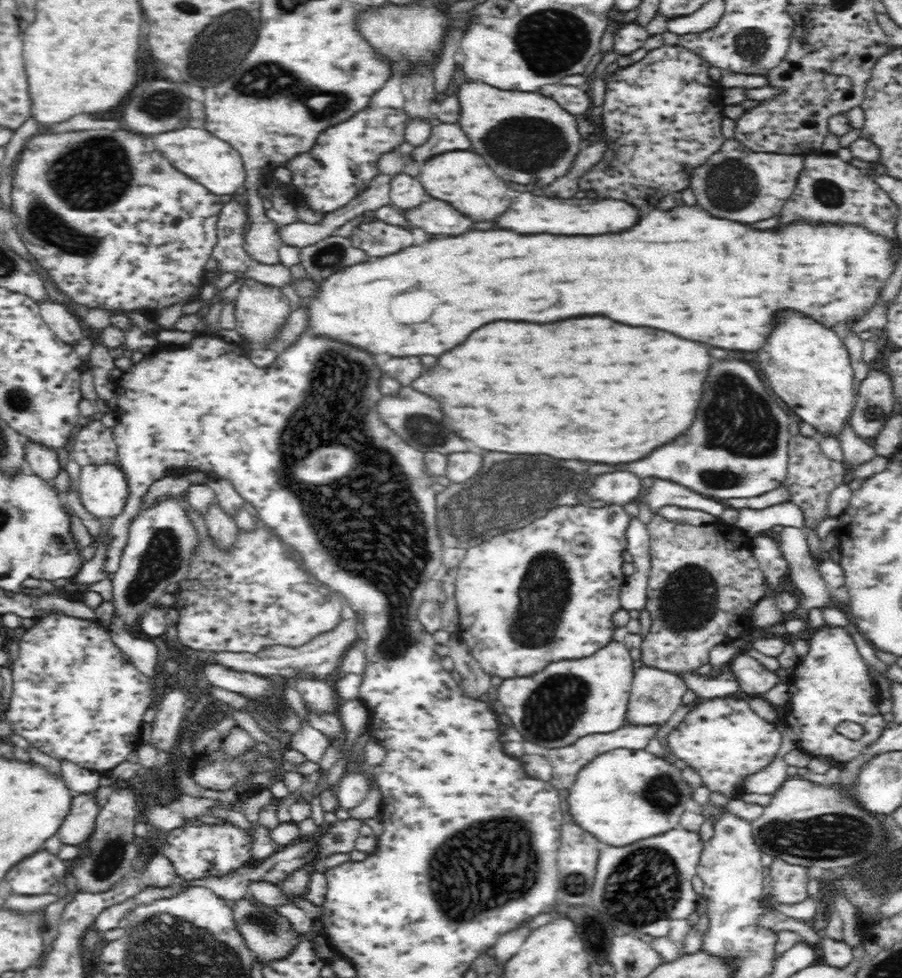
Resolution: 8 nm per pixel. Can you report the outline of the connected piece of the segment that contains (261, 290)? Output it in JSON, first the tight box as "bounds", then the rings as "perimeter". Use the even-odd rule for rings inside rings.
{"bounds":[234,279,291,344],"perimeter":[[[246,279],[240,286],[240,292],[234,304],[235,330],[242,337],[248,337],[252,344],[266,344],[275,338],[278,328],[291,314],[291,305],[288,298],[282,293],[280,287],[274,287],[258,282],[254,279]]]}

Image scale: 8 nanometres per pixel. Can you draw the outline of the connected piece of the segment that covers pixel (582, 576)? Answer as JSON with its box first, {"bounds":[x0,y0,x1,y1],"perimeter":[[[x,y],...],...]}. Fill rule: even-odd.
{"bounds":[454,504,633,679],"perimeter":[[[610,504],[604,507],[589,507],[587,505],[577,505],[576,508],[554,508],[550,510],[547,516],[536,518],[528,527],[521,530],[510,532],[504,535],[492,537],[480,546],[470,548],[467,556],[463,559],[463,564],[458,567],[456,574],[456,588],[454,588],[454,600],[459,614],[459,631],[460,639],[469,646],[472,657],[476,659],[476,663],[492,676],[500,676],[503,679],[528,677],[538,672],[544,671],[550,663],[560,661],[576,661],[596,655],[600,648],[608,646],[614,642],[614,632],[616,632],[616,622],[614,622],[614,614],[618,610],[622,610],[621,591],[625,587],[627,577],[624,574],[624,565],[626,564],[622,554],[628,549],[627,533],[633,522],[632,516],[624,510],[622,505]],[[532,614],[540,614],[540,616],[564,616],[564,618],[530,618]]]}

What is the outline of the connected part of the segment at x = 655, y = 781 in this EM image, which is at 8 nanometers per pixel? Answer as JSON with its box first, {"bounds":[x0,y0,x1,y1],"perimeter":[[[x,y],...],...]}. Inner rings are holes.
{"bounds":[567,748,695,846],"perimeter":[[[618,748],[606,752],[578,772],[567,797],[570,813],[584,830],[610,846],[628,846],[632,842],[658,836],[678,827],[682,813],[695,808],[692,800],[693,788],[683,779],[681,771],[682,769],[670,764],[664,757],[658,757],[646,750]]]}

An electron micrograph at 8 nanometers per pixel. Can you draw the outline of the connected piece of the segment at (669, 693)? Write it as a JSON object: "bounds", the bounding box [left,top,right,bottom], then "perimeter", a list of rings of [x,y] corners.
{"bounds":[627,666,687,724],"perimeter":[[[648,666],[636,670],[628,702],[627,722],[634,724],[664,724],[682,704],[682,696],[687,690],[686,681],[678,674]]]}

